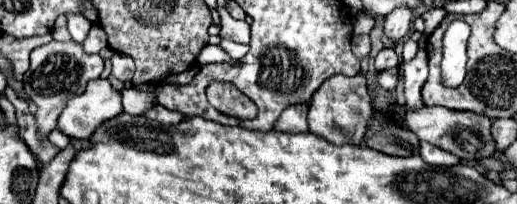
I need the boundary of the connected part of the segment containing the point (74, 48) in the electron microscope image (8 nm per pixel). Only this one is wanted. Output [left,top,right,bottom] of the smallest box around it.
[24,41,104,139]

